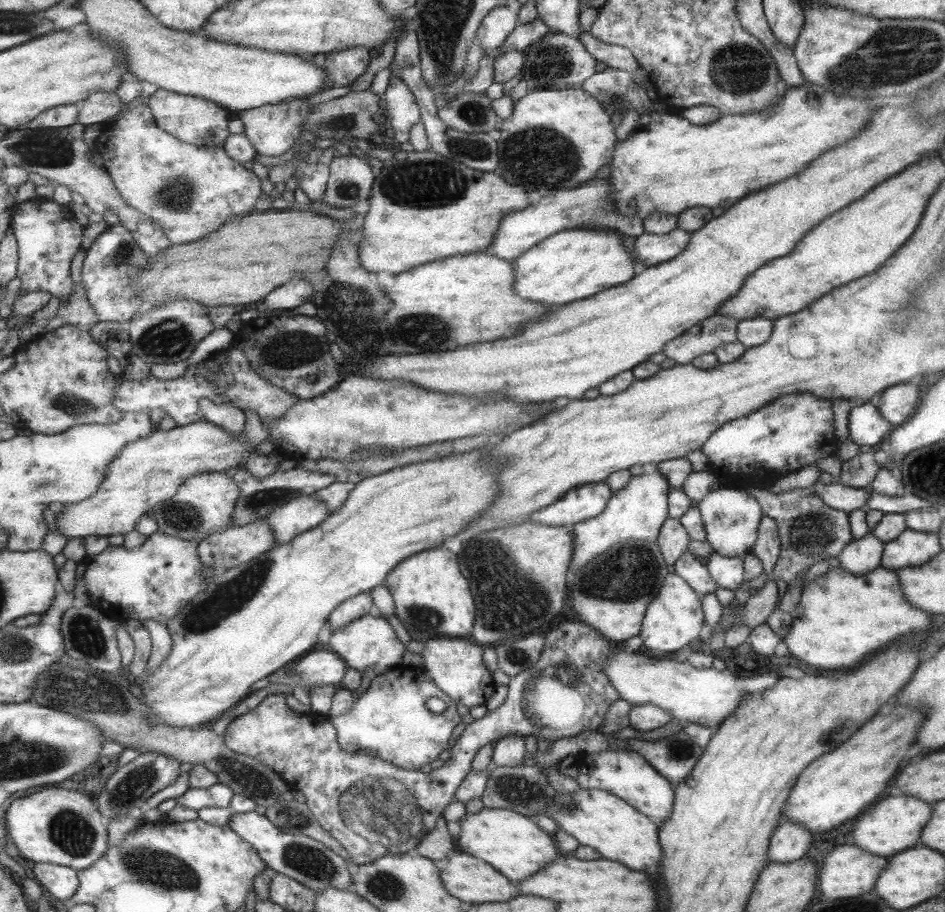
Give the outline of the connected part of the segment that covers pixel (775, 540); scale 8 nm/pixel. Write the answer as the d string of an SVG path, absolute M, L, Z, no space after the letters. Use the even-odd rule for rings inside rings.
M765 515L760 522L754 547L751 549L751 553L762 561L763 571L768 575L772 573L774 564L781 554L778 525L776 524L770 516Z

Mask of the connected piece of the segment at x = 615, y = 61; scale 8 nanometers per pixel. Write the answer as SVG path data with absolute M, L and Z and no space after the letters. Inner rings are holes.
M589 32L582 34L581 40L586 44L588 52L597 61L604 62L607 67L616 70L626 70L632 74L641 69L632 51L624 46L605 44L598 38L591 36Z

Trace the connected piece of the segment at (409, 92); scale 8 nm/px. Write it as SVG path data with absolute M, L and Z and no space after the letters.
M393 78L385 98L390 126L395 129L393 140L401 144L411 143L414 127L423 121L423 109L416 98L416 93L403 78Z

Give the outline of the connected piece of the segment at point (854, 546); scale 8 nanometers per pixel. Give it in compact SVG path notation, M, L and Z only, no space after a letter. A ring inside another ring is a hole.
M872 532L862 538L853 539L839 555L839 566L852 574L866 574L881 566L884 546L885 543Z

